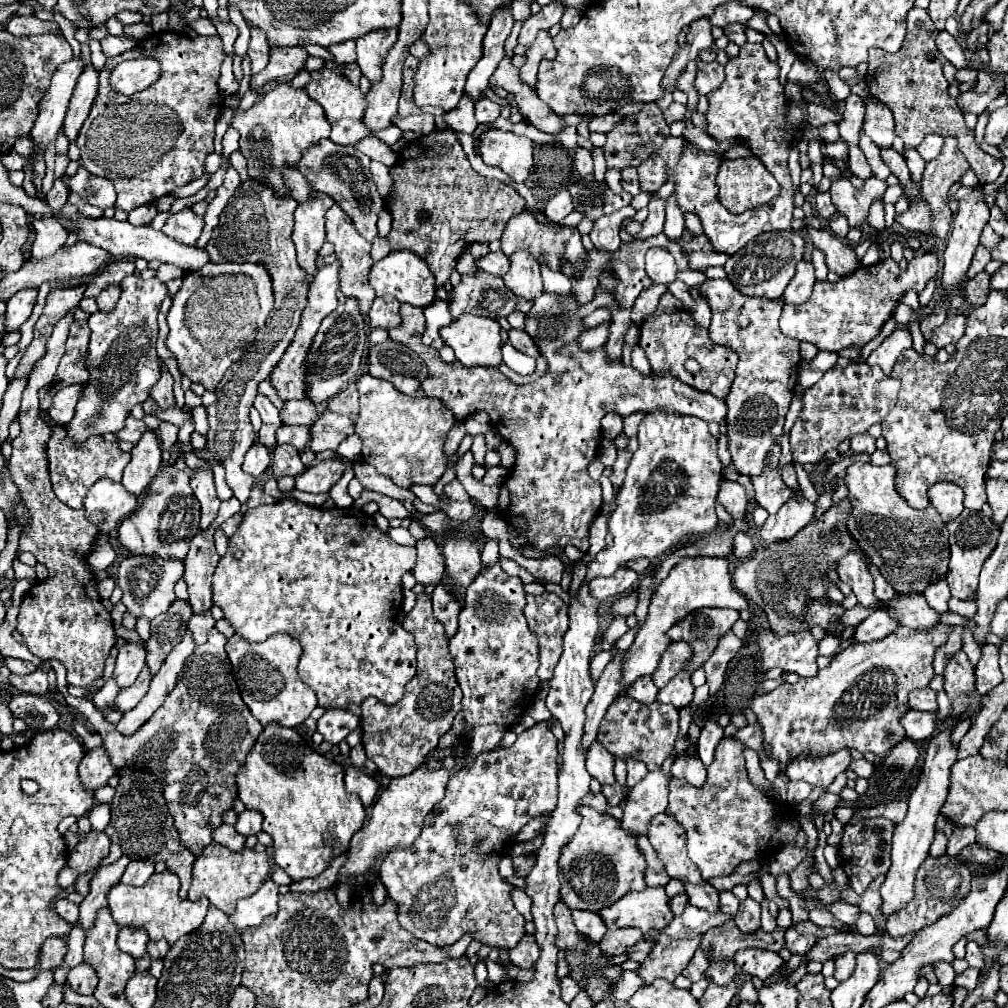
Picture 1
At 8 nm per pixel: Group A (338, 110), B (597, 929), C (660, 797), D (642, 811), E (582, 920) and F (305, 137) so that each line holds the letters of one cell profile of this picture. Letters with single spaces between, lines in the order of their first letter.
A
B E
C D
F

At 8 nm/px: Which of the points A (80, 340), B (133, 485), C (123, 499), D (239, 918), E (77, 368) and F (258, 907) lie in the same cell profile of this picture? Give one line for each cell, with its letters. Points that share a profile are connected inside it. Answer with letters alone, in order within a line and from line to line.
A E
B
C
D F

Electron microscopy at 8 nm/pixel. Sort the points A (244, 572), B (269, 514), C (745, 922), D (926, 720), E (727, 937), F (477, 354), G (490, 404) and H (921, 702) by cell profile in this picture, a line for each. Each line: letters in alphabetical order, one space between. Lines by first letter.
A B
C
D
E
F
G
H

